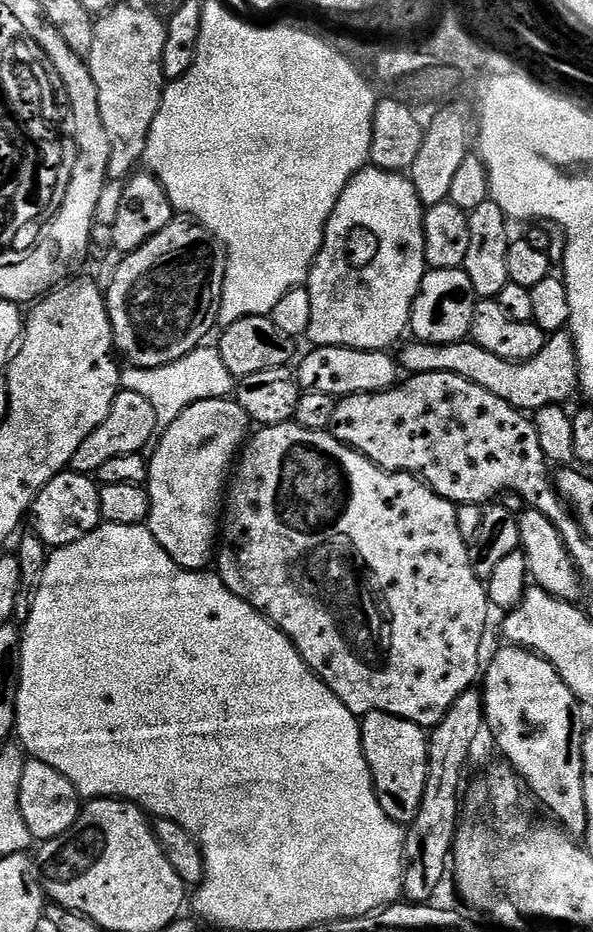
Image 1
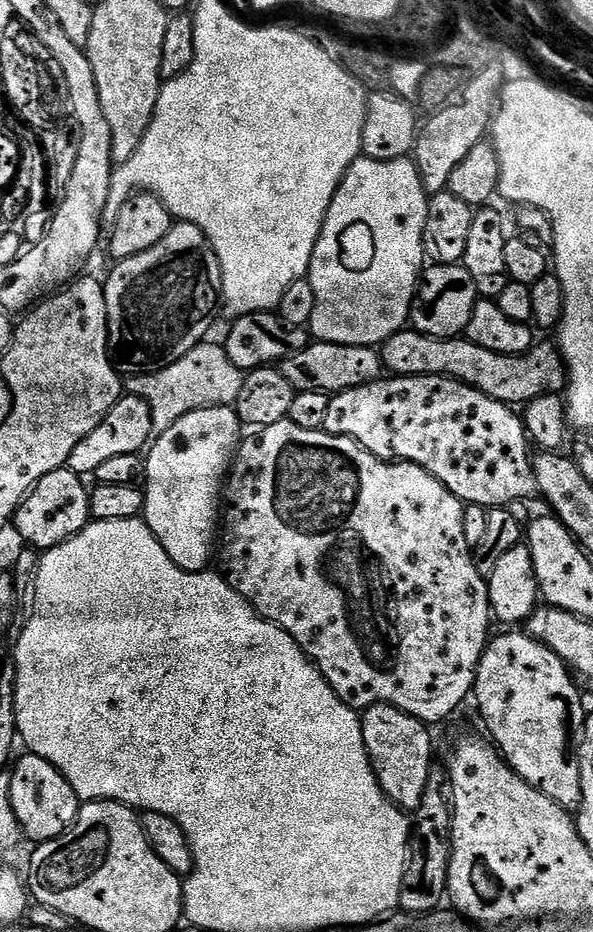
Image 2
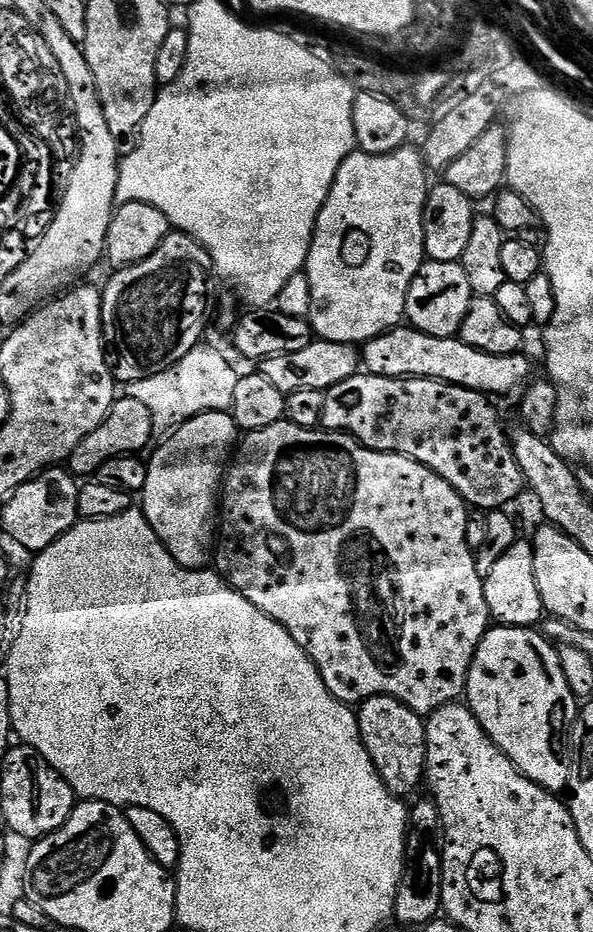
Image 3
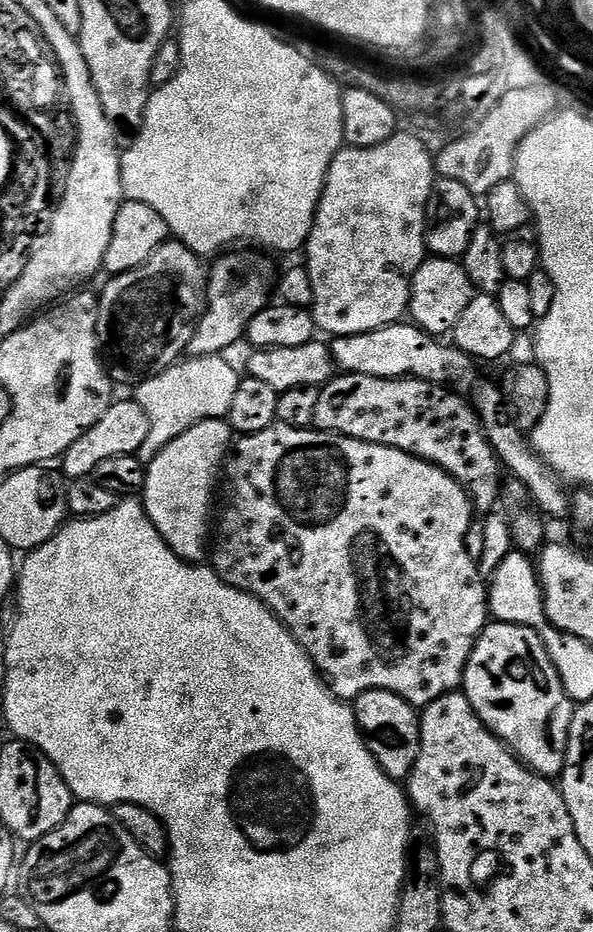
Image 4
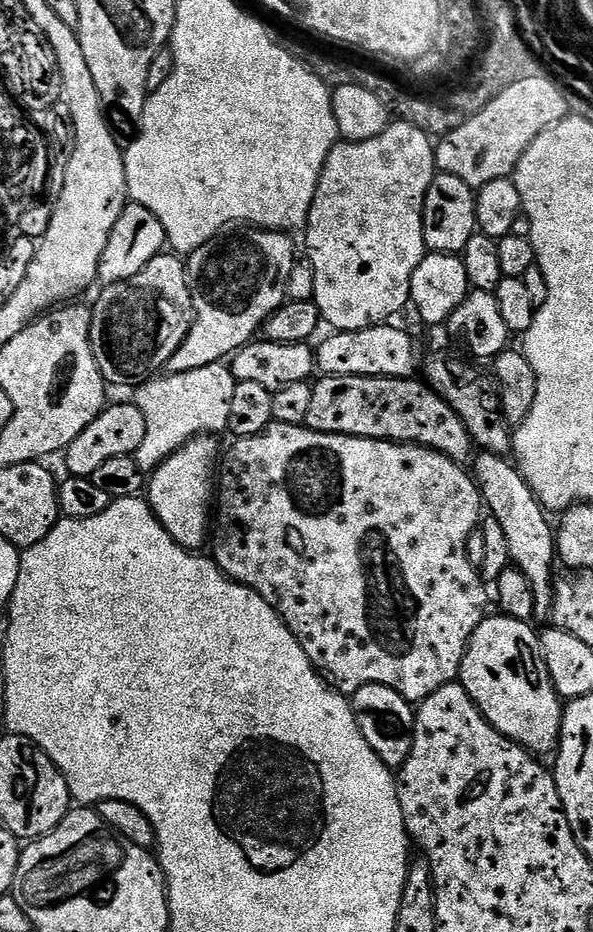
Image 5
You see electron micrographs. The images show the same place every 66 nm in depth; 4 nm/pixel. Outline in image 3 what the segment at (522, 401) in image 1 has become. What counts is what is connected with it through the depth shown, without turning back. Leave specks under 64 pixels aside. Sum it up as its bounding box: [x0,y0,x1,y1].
[362,326,533,398]

